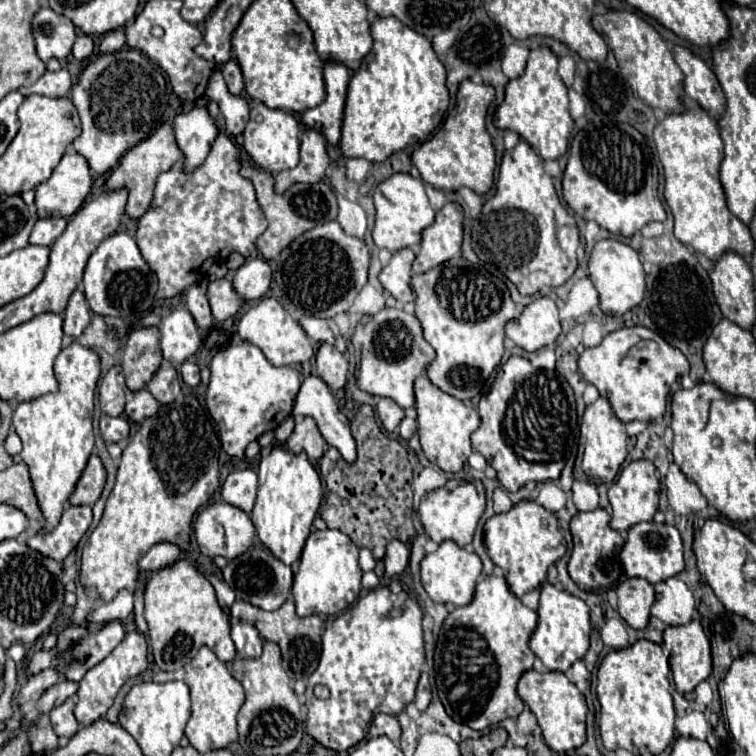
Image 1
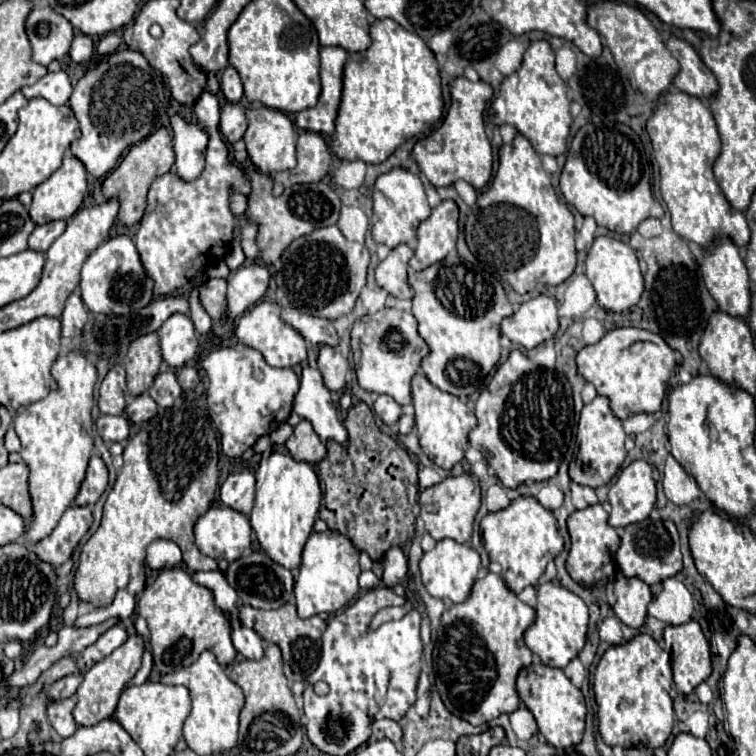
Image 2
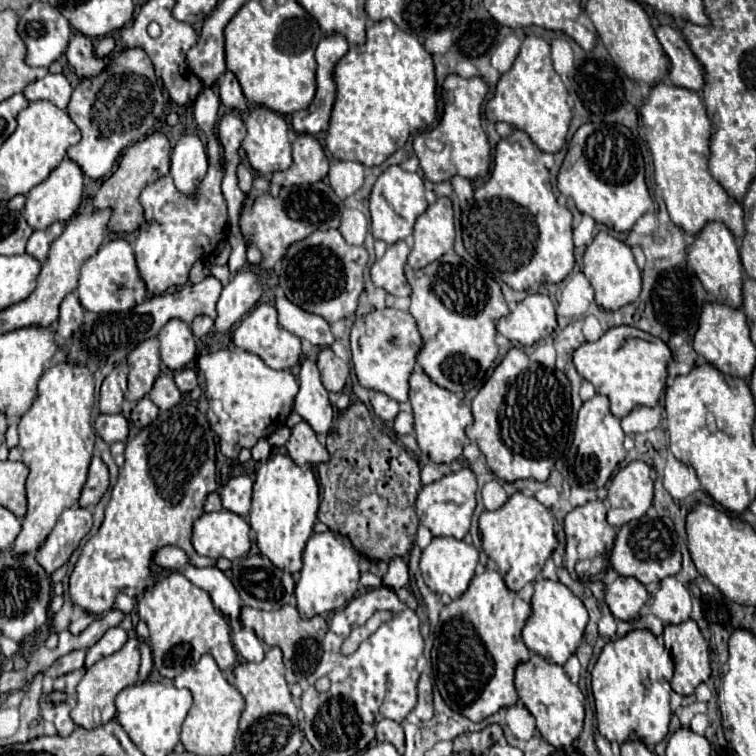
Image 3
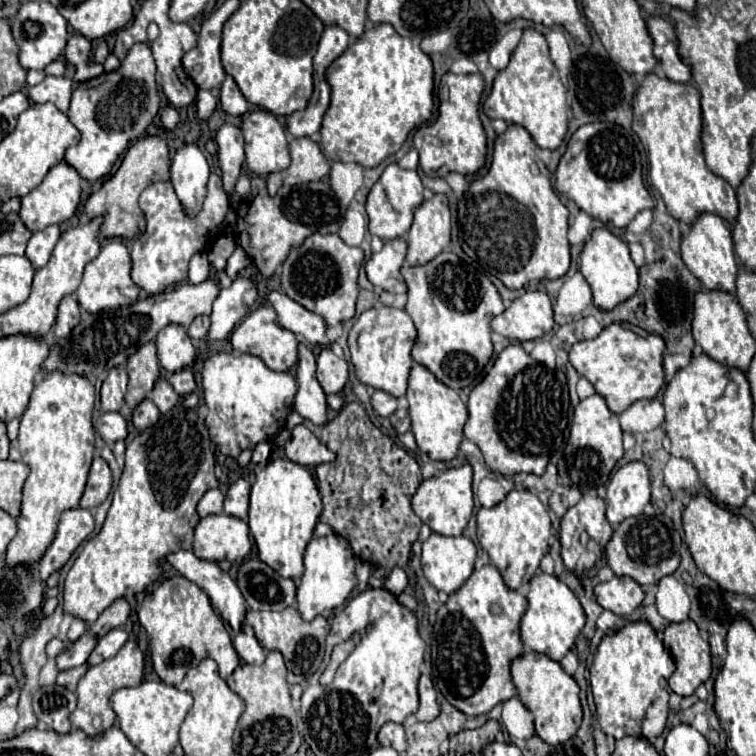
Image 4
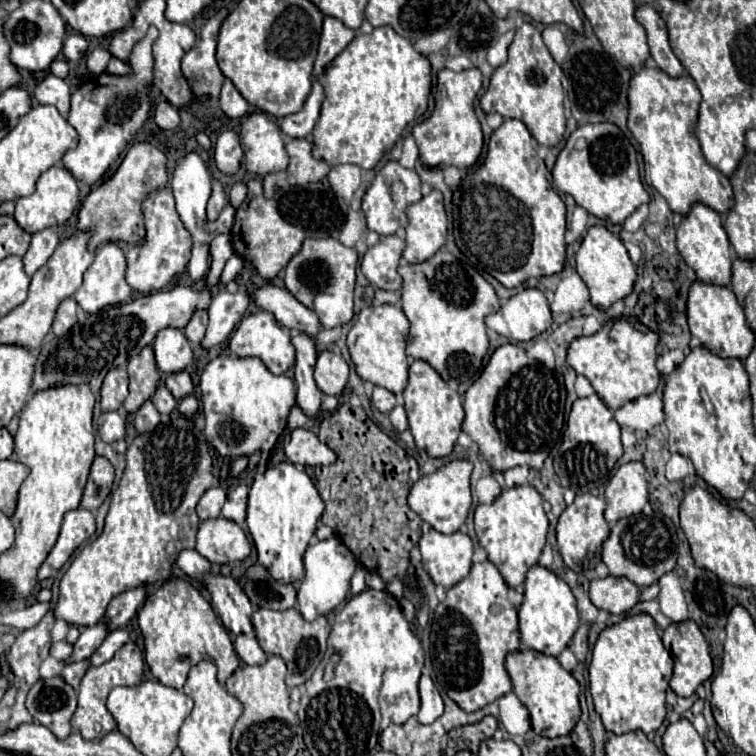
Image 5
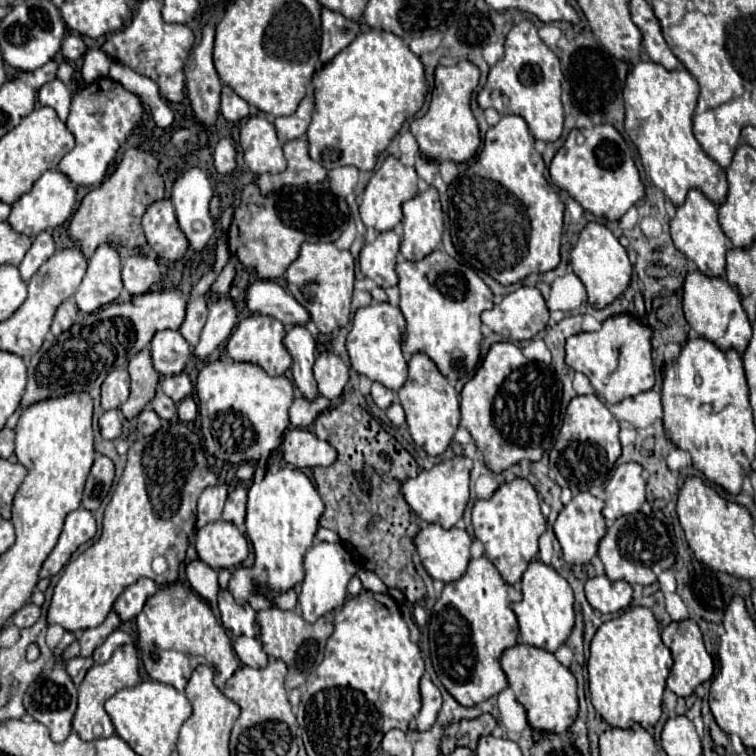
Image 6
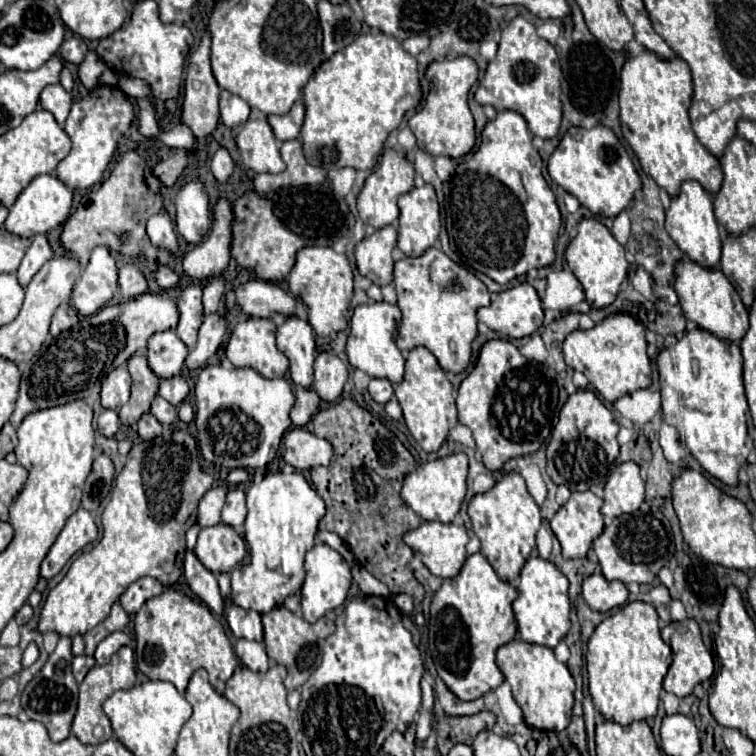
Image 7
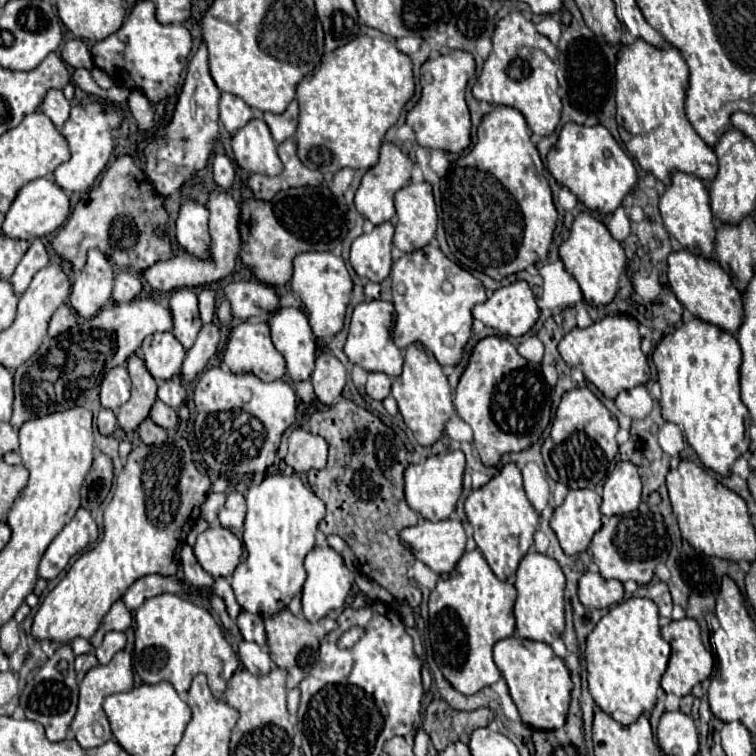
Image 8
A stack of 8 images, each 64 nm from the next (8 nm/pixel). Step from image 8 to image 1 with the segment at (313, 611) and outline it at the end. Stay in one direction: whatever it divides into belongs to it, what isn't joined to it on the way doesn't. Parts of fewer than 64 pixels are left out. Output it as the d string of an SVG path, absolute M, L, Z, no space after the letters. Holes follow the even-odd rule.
M314 530L302 550L298 574L294 576L294 602L298 616L344 612L360 594L362 570L358 566L356 544L340 530Z

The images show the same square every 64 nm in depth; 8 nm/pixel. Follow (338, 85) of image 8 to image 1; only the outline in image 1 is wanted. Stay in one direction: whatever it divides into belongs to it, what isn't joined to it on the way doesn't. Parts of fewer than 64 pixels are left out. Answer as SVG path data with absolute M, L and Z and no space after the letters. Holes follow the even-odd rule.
M388 16L388 18L376 18L372 22L372 38L374 46L370 54L362 60L362 66L350 72L346 108L342 120L340 152L348 158L366 158L370 162L384 162L392 152L429 138L432 130L442 122L450 96L446 90L444 66L434 54L430 40L426 40L422 34L410 30L400 20Z

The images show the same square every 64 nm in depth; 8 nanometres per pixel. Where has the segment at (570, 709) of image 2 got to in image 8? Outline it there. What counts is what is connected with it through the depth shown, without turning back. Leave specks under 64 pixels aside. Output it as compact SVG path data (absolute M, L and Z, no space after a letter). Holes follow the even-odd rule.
M508 636L494 644L494 662L510 688L510 696L524 724L538 730L556 730L566 722L572 680L564 660L554 654L550 644Z

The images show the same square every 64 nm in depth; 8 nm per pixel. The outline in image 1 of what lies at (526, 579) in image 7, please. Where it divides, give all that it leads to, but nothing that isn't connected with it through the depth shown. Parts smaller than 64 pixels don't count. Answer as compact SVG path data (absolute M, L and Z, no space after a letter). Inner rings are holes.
M544 584L538 604L538 626L530 636L530 650L542 660L548 670L566 672L576 660L580 660L590 644L590 616L588 606L578 596L560 590L552 584Z

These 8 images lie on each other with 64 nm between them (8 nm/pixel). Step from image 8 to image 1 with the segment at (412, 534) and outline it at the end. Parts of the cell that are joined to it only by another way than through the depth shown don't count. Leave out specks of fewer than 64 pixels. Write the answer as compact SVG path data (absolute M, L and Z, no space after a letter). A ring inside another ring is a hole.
M452 540L442 542L436 552L426 554L424 560L420 562L422 586L428 592L428 596L434 602L444 602L444 604L452 604L452 606L464 606L472 600L474 586L476 586L480 572L482 572L482 562L478 558L478 554L474 554L472 550L460 548Z

